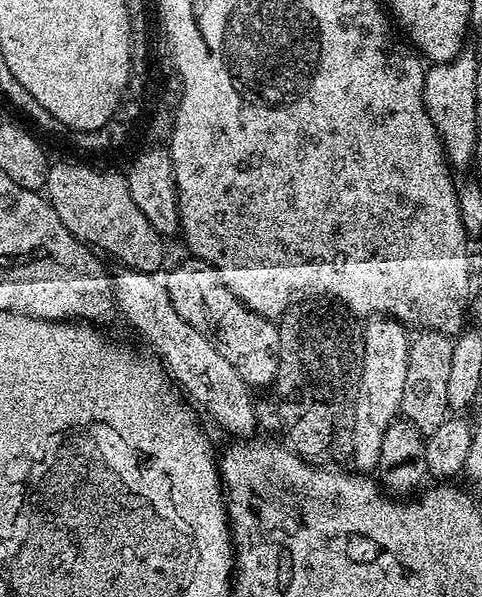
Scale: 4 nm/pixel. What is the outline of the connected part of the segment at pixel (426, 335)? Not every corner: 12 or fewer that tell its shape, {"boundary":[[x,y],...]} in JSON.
{"boundary":[[412,338],[400,416],[423,435],[450,416],[453,341]]}

